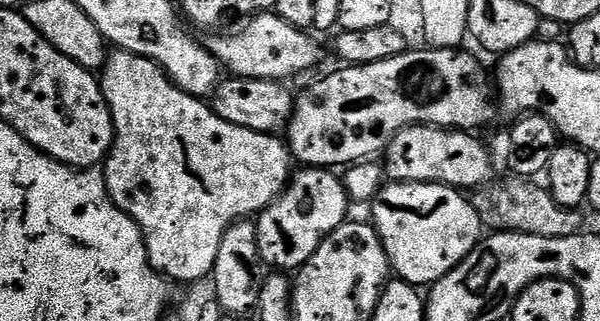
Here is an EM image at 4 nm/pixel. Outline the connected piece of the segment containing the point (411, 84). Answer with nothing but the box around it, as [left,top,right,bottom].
[287,48,495,168]

